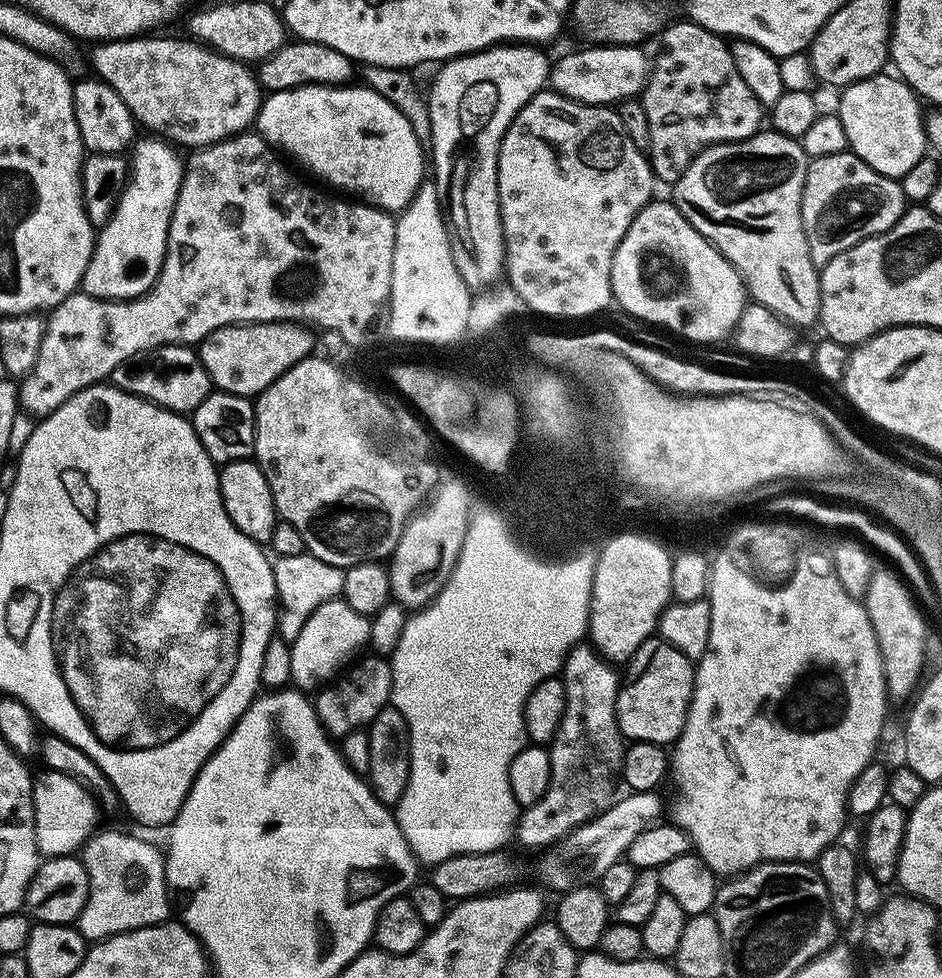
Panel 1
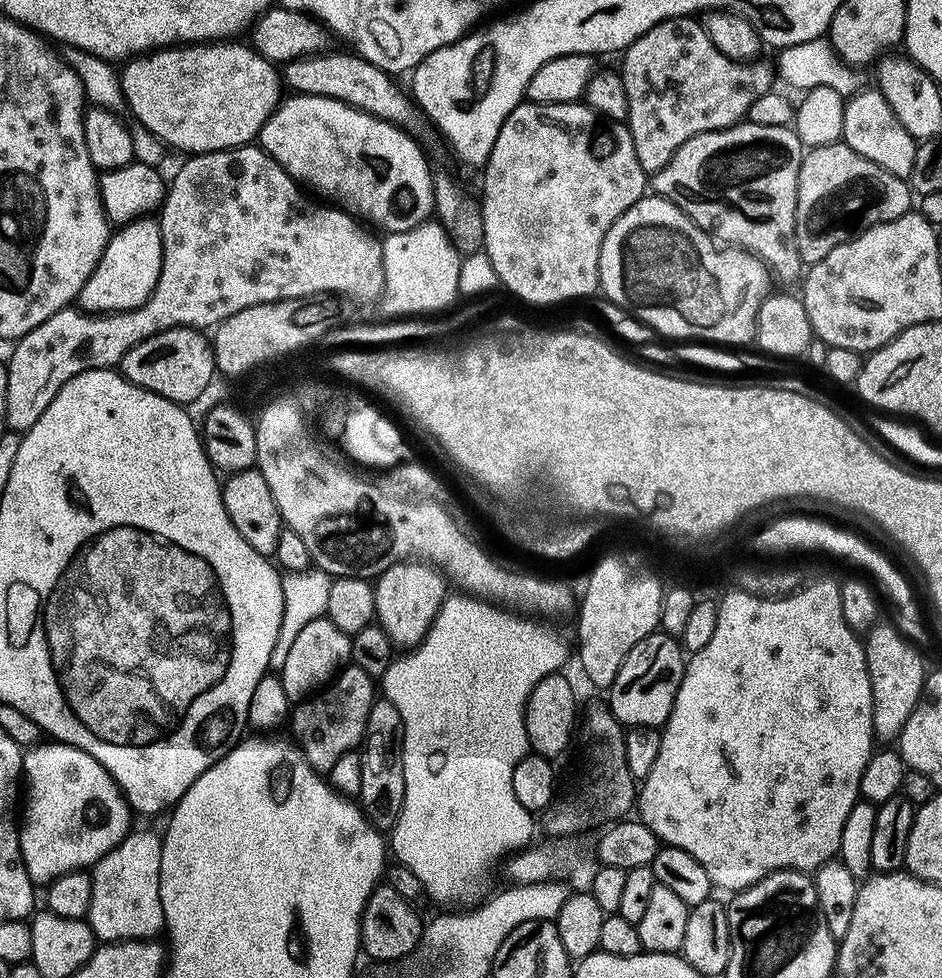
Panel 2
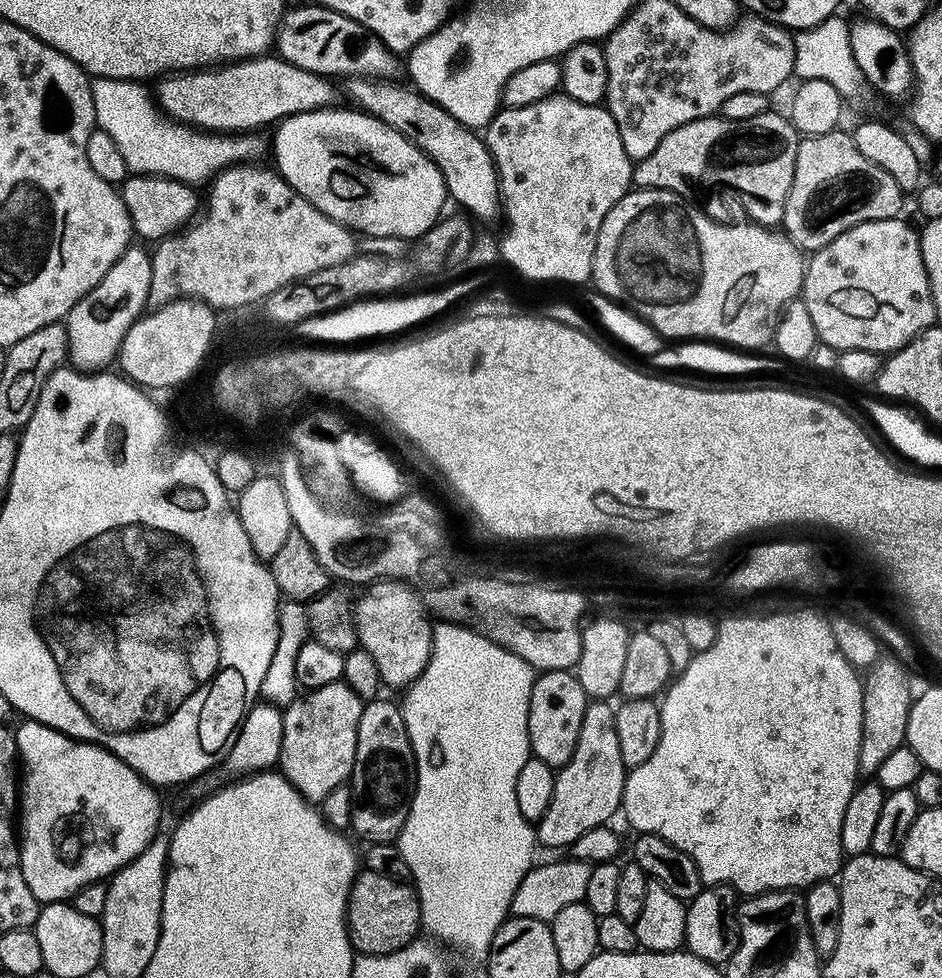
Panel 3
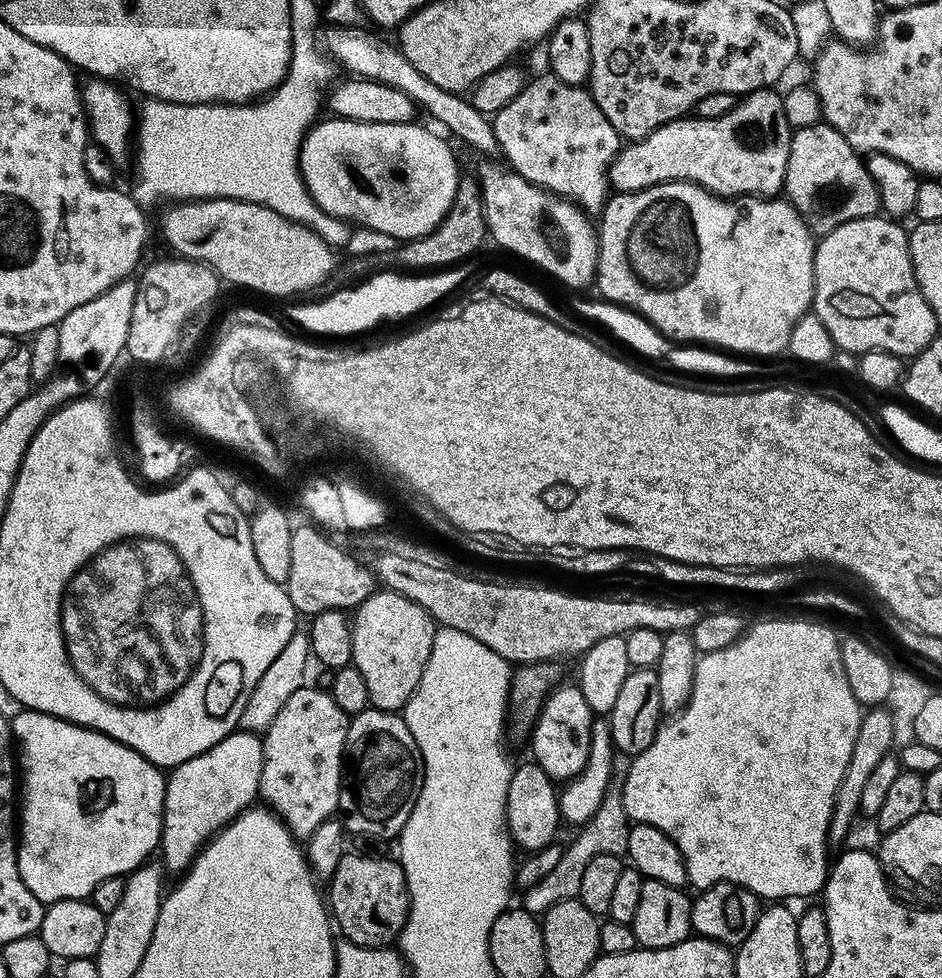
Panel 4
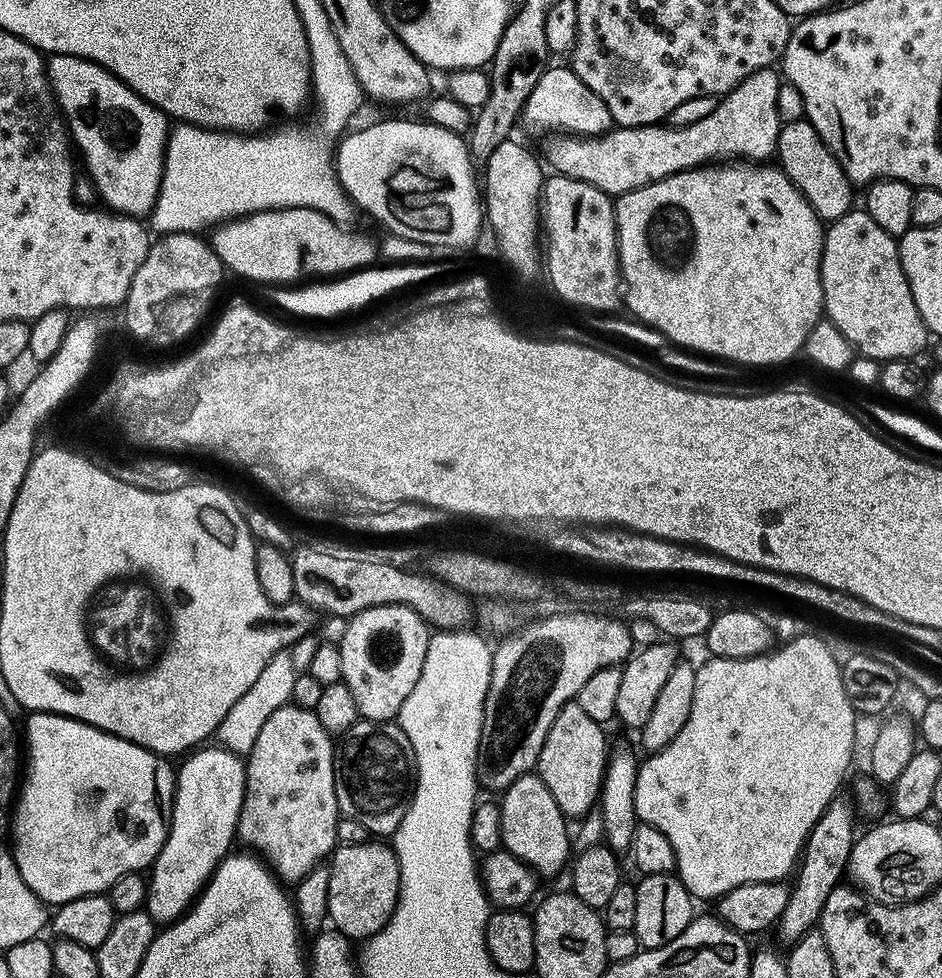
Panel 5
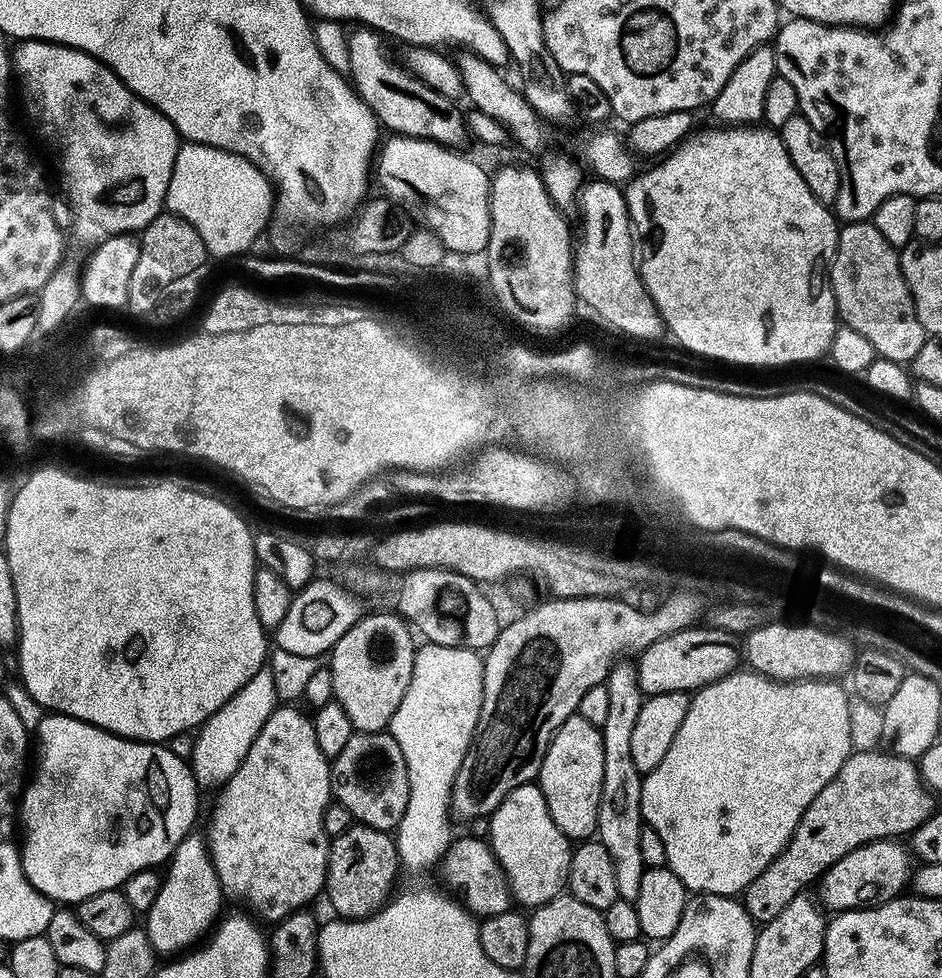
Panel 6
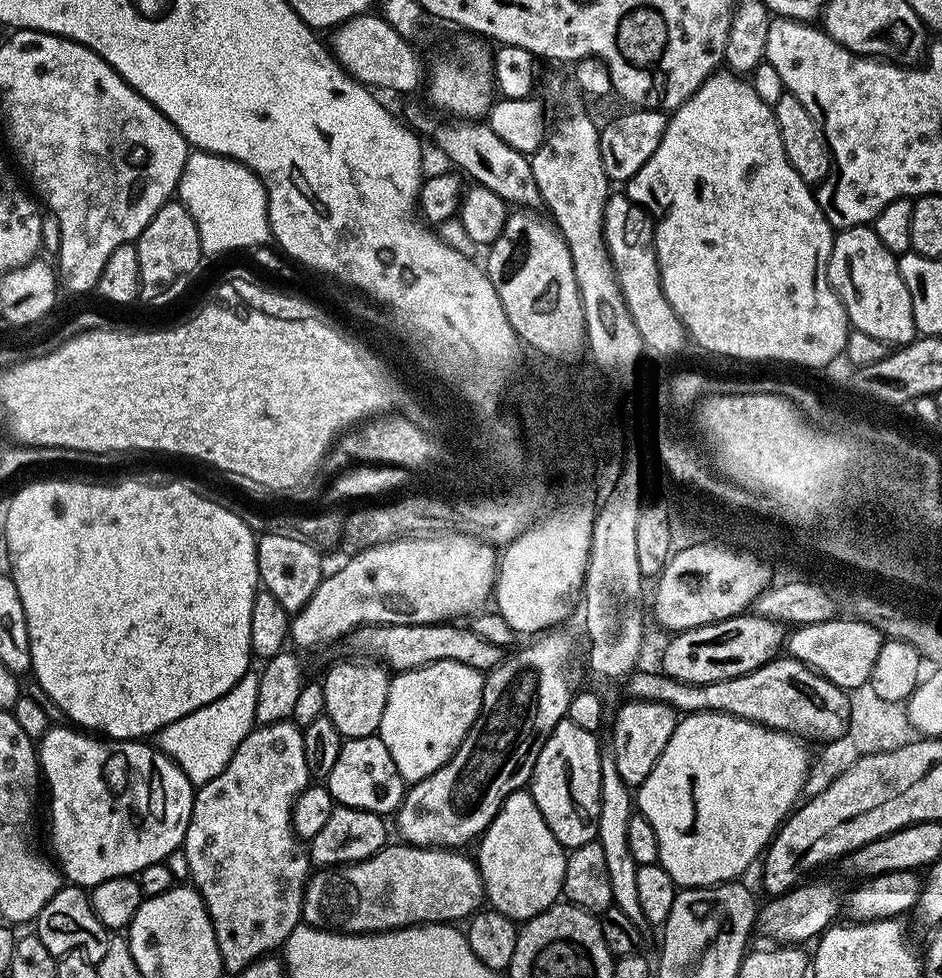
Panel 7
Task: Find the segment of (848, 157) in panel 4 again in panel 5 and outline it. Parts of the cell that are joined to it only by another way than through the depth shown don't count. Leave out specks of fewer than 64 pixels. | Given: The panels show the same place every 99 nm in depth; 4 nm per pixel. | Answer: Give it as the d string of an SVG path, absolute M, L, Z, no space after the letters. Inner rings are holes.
M807 119L781 125L776 158L788 180L803 193L821 221L831 222L853 211L854 186L841 168L839 157L829 150Z

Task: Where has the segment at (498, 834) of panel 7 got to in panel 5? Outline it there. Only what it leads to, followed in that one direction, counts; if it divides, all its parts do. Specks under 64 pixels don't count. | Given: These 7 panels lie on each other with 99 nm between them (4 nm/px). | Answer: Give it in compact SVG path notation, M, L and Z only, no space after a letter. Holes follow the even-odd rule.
M538 774L520 776L509 788L504 789L502 793L502 799L504 799L504 801L502 801L500 804L500 840L504 844L501 845L503 845L507 852L509 852L510 854L514 854L522 862L526 862L527 864L529 864L529 866L531 866L531 868L535 870L537 876L541 878L547 878L547 876L549 876L549 878L555 878L561 875L561 873L565 871L566 865L569 863L570 860L570 852L568 856L569 821L566 819L564 811L561 810L558 806L558 802L554 802L554 794L550 794L550 790L546 790L546 782L542 782L542 778Z

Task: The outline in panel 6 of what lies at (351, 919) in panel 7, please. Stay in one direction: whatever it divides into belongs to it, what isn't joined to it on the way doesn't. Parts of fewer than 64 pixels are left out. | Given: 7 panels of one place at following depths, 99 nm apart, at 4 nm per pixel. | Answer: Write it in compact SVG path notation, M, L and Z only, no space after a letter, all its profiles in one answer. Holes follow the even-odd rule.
M464 836L461 840L460 837L453 839L442 857L443 868L445 882L453 888L451 891L459 897L473 916L483 918L502 914L513 907L514 901L512 892L508 889L508 879L498 858L492 853L492 845L487 839L479 840L476 836Z

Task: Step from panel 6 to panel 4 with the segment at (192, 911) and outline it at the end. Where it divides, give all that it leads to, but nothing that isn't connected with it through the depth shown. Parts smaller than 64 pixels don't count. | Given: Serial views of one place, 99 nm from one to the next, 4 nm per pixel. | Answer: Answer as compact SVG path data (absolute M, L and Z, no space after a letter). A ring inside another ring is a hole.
M237 730L231 732L222 742L210 750L182 762L167 773L164 786L164 832L160 836L159 855L164 855L162 864L169 873L183 874L196 860L200 849L216 833L227 828L241 812L257 803L260 795L260 779L264 765L264 741L255 732Z

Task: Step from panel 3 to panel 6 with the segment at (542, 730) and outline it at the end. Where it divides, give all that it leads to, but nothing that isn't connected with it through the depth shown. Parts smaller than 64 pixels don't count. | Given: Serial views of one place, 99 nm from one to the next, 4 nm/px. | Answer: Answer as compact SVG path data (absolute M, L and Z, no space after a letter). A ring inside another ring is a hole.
M574 715L562 722L559 730L552 735L550 746L544 755L540 767L538 783L546 798L546 806L550 810L550 818L554 818L554 826L562 830L562 834L573 842L583 842L596 832L598 810L602 798L602 738L603 731L597 725L586 722L586 718Z

